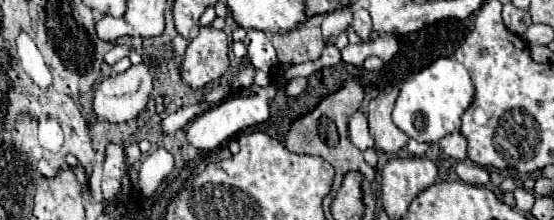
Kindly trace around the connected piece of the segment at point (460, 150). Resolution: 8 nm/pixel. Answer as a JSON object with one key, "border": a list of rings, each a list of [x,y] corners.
{"border":[[[455,132],[451,136],[445,136],[439,142],[439,146],[441,146],[441,152],[449,158],[455,158],[455,160],[465,160],[467,158],[467,140],[459,132]]]}

